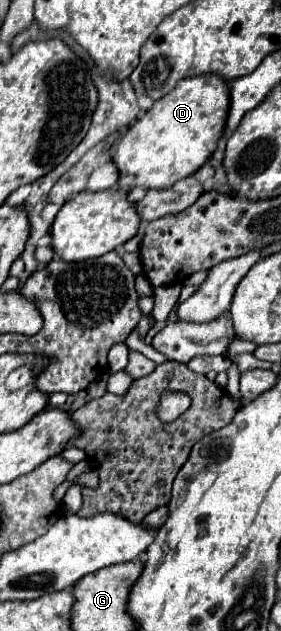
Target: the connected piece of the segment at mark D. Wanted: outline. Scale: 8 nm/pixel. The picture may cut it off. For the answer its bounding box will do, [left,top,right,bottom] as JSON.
[112,74,228,190]

